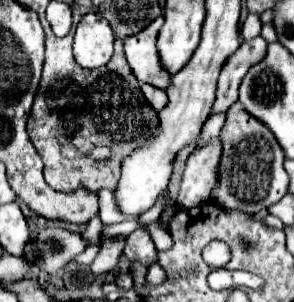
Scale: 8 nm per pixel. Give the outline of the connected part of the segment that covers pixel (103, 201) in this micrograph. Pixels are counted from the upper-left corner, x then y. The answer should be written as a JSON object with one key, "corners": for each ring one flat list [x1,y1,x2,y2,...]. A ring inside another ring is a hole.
{"corners":[[100,190,98,198,100,198,100,218,102,218,104,224,116,224,116,222,122,222,122,220,130,218,130,216,122,216,116,210,116,204,114,204,114,198,112,198,110,190]]}

